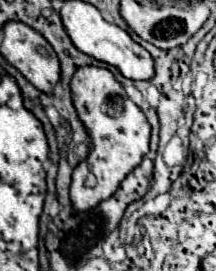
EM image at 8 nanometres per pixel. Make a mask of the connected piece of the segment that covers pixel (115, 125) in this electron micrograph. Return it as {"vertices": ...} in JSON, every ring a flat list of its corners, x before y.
{"vertices":[[80,67,72,77,74,107,80,121,86,125,92,137,92,153,72,173,70,199,74,209,88,211,100,201,108,199,122,179,144,159,150,143,150,123,142,109,126,95,124,87,114,79,106,67]]}

